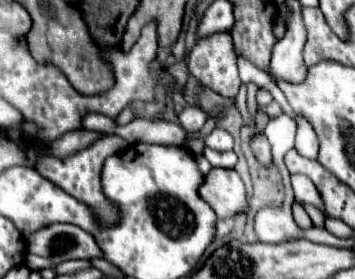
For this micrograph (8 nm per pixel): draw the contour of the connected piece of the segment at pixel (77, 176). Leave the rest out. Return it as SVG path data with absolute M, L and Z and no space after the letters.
M102 137L102 139L98 139L94 145L90 145L88 149L78 151L78 153L66 157L64 161L44 155L44 157L38 159L36 169L38 169L46 179L50 179L50 181L56 183L58 187L62 187L66 193L70 193L72 197L78 197L80 201L86 201L86 205L90 205L90 207L98 213L98 217L102 219L102 223L104 223L104 225L110 225L110 223L114 223L114 221L118 219L118 213L116 213L116 209L114 209L114 207L104 199L104 195L102 195L102 189L100 189L100 171L102 171L102 165L104 165L106 157L120 153L126 145L128 145L128 143L126 143L122 137Z

